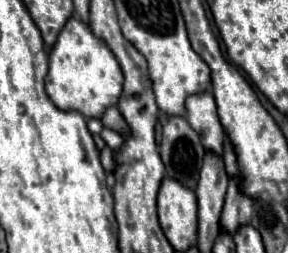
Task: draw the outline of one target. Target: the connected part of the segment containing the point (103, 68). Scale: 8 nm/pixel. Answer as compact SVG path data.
M73 16L59 34L53 50L49 50L49 74L45 90L59 110L75 110L85 118L101 118L109 106L115 106L121 96L123 72L113 52L93 36L77 16Z

